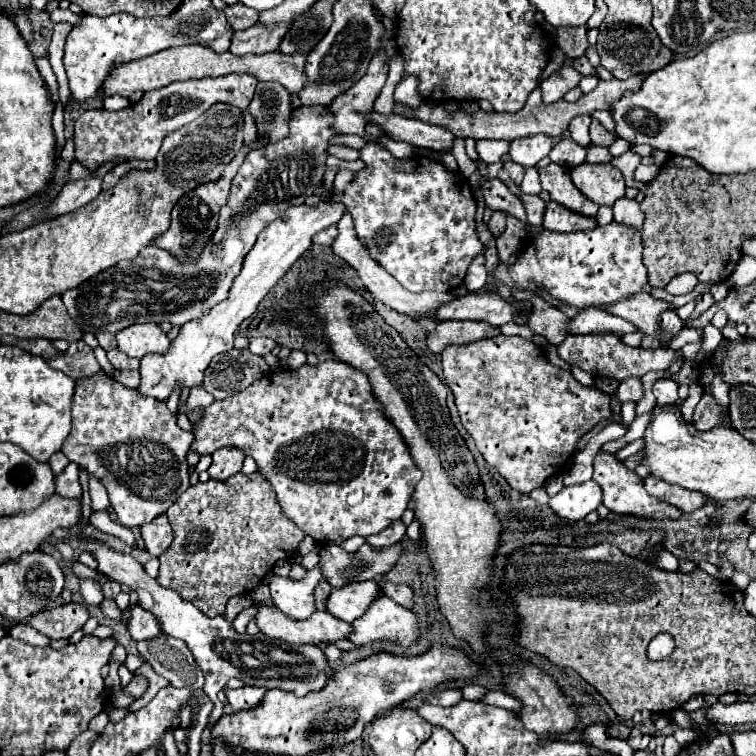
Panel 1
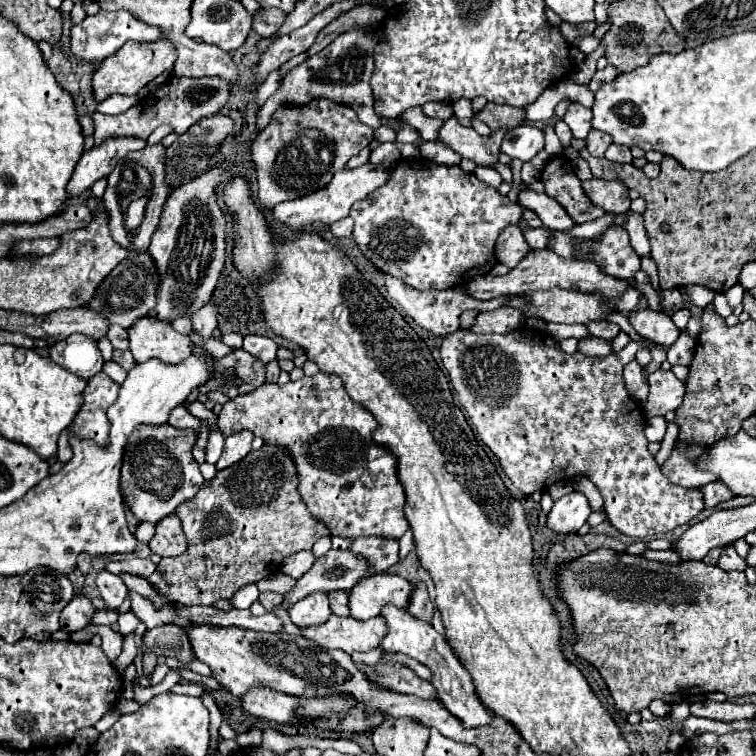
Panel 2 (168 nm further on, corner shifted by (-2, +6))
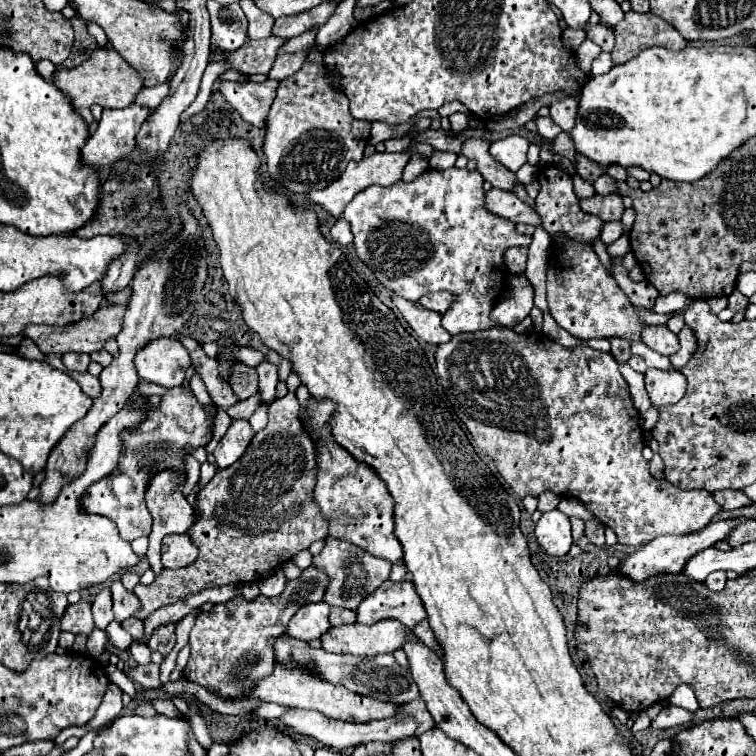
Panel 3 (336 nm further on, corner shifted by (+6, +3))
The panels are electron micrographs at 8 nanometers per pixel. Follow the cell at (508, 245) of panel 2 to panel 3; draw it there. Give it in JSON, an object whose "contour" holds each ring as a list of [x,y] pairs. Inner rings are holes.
{"contour":[[[515,247],[505,251],[505,267],[511,273],[523,273],[527,261],[527,247]]]}

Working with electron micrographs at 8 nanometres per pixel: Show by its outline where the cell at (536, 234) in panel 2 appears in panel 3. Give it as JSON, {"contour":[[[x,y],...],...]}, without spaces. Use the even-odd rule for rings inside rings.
{"contour":[[[457,167],[445,171],[427,169],[411,183],[397,181],[391,187],[373,185],[351,199],[351,203],[345,207],[343,219],[351,223],[355,237],[353,245],[359,259],[393,293],[409,301],[419,301],[425,293],[431,291],[449,291],[457,295],[455,303],[447,309],[443,323],[450,335],[481,331],[495,325],[489,319],[489,313],[497,305],[497,297],[505,287],[507,269],[503,263],[503,253],[513,245],[531,245],[531,235],[517,233],[513,221],[505,221],[503,217],[497,217],[495,213],[489,213],[485,209],[485,189],[481,173]]]}

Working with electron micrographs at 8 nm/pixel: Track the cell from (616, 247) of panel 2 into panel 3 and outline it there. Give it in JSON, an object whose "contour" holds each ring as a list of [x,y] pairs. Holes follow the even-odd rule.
{"contour":[[[621,235],[617,241],[613,241],[611,245],[607,245],[607,253],[615,259],[615,257],[623,257],[627,251],[631,251],[631,245],[629,245],[629,237],[627,235]]]}

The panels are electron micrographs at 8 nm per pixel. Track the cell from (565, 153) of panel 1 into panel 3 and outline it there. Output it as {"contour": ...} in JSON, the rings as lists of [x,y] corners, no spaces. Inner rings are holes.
{"contour":[[[535,117],[535,123],[537,123],[539,135],[543,135],[547,139],[553,139],[553,137],[557,137],[561,133],[561,127],[555,125],[551,117]]]}

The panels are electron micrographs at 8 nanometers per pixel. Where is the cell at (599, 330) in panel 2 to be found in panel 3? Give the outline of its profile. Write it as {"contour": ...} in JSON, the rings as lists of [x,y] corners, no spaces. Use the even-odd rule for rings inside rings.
{"contour":[[[609,337],[609,343],[611,343],[611,349],[613,349],[613,357],[619,359],[619,361],[629,361],[629,343],[621,337]]]}

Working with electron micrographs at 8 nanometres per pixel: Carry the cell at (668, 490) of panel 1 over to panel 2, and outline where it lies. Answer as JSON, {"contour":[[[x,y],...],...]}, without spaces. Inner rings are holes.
{"contour":[[[711,482],[711,484],[703,486],[701,492],[705,494],[705,508],[715,508],[719,502],[727,502],[727,500],[735,498],[735,494],[723,482]]]}

